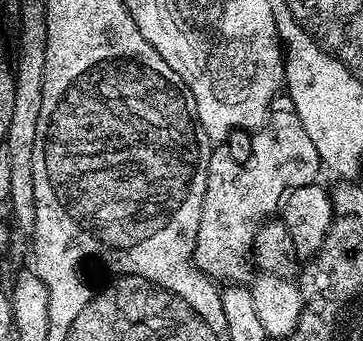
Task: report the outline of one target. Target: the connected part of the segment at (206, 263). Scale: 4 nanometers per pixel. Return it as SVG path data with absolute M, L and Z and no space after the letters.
M273 111L251 136L252 149L244 164L232 160L227 147L212 149L192 255L197 268L209 280L225 280L223 283L228 286L243 285L253 275L252 243L260 227L277 215L284 197L298 190L298 186L317 183L316 175L322 172L318 150L296 112Z

